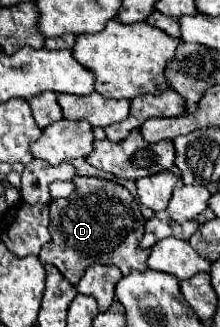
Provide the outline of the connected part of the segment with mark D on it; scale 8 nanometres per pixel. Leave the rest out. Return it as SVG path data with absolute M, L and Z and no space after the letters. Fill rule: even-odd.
M74 177L74 193L68 199L54 199L50 203L50 243L40 251L40 261L52 263L76 285L88 265L116 265L122 275L130 271L146 271L146 259L150 249L140 249L146 219L140 213L140 205L130 191L114 181L98 177Z

